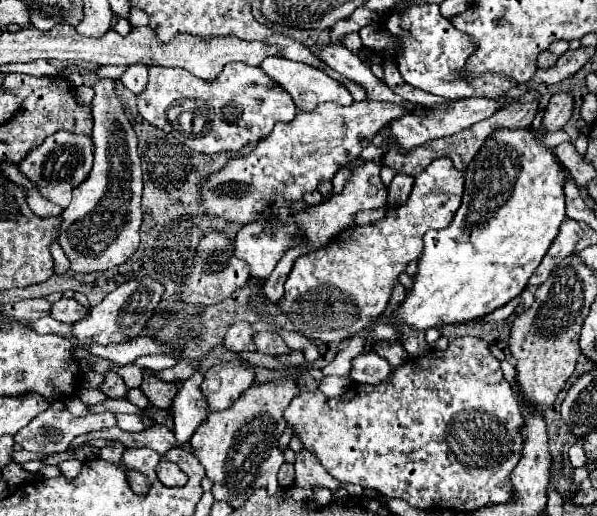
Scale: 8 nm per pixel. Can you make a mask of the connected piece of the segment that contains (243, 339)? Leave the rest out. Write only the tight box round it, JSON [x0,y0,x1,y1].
[224,322,256,354]

